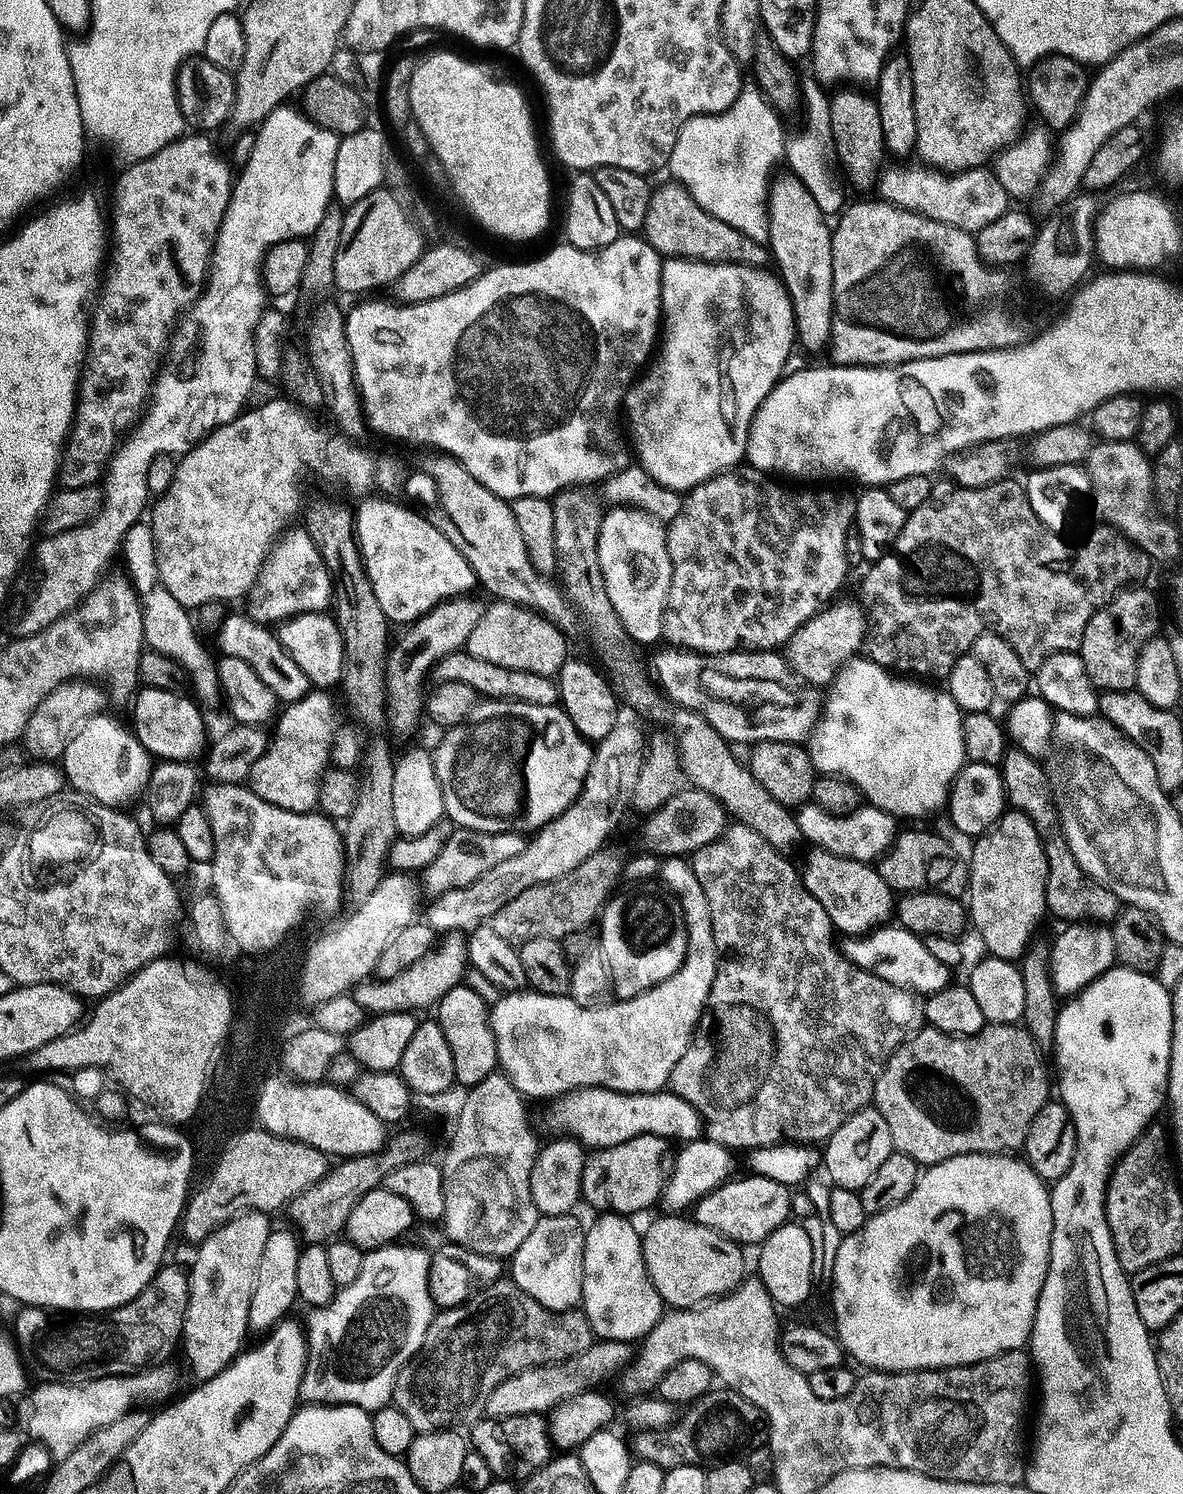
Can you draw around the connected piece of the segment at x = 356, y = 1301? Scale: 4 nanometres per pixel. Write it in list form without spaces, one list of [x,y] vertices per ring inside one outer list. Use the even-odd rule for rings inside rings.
[[[380,1246],[375,1250],[369,1251],[364,1257],[364,1265],[362,1266],[361,1276],[353,1285],[348,1288],[340,1288],[337,1291],[335,1299],[328,1307],[319,1309],[318,1314],[312,1320],[312,1328],[307,1329],[308,1346],[314,1346],[314,1364],[322,1366],[306,1366],[306,1374],[302,1378],[302,1386],[300,1387],[300,1399],[308,1406],[335,1406],[345,1404],[346,1406],[361,1407],[362,1400],[359,1395],[353,1394],[357,1391],[350,1382],[338,1382],[336,1380],[336,1370],[328,1370],[328,1354],[330,1354],[330,1346],[334,1346],[342,1332],[346,1330],[350,1318],[354,1316],[354,1312],[358,1310],[358,1306],[366,1300],[366,1292],[368,1288],[378,1288],[388,1284],[388,1288],[384,1292],[400,1296],[406,1304],[408,1304],[408,1348],[404,1352],[402,1358],[417,1359],[424,1351],[424,1343],[427,1341],[427,1334],[432,1328],[433,1320],[438,1315],[436,1301],[432,1298],[432,1290],[428,1285],[430,1278],[430,1266],[432,1265],[432,1256],[424,1253],[420,1248],[394,1248],[398,1246]],[[390,1266],[390,1268],[386,1268]],[[390,1272],[394,1272],[394,1278]]]

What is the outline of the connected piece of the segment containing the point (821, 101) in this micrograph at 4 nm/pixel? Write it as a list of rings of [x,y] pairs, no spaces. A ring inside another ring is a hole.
[[[809,76],[804,82],[804,102],[806,106],[806,124],[803,132],[792,130],[785,131],[784,136],[784,155],[785,163],[789,164],[789,171],[802,181],[811,196],[818,202],[818,208],[827,216],[832,218],[839,215],[846,206],[844,204],[844,192],[838,187],[837,180],[828,177],[828,164],[832,152],[831,134],[831,97],[822,92],[823,87],[815,77]]]

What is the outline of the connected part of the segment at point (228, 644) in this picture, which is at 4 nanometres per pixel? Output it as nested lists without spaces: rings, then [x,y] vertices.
[[[247,614],[232,616],[221,626],[220,648],[224,656],[233,656],[249,664],[258,678],[266,682],[281,705],[296,704],[314,691],[311,678],[306,676],[306,670],[302,670],[302,666],[298,666],[298,662],[294,662],[292,655],[284,649],[279,635],[271,627],[256,623]]]

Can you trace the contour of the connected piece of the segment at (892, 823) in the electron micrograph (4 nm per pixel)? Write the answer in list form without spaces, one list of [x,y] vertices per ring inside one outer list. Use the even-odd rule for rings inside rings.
[[[809,802],[799,809],[796,821],[801,835],[812,843],[810,845],[828,851],[832,855],[869,865],[879,861],[890,851],[898,835],[897,817],[882,811],[881,808],[871,806],[859,808],[849,816],[835,816],[820,808],[815,802]]]

